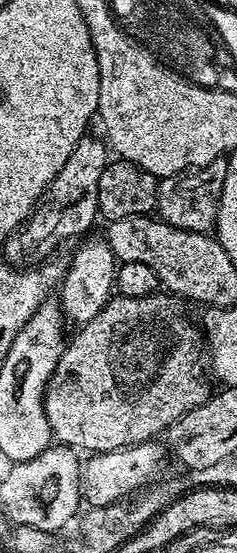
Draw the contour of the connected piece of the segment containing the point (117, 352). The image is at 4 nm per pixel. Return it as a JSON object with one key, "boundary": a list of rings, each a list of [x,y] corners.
{"boundary":[[[155,294],[142,298],[128,298],[127,296],[115,295],[104,306],[104,310],[100,310],[100,314],[96,314],[96,318],[92,318],[88,323],[81,325],[75,331],[78,333],[75,336],[71,335],[69,337],[68,343],[62,349],[60,362],[56,366],[52,378],[46,384],[46,394],[42,398],[46,417],[48,418],[48,426],[53,439],[59,445],[75,450],[83,448],[86,454],[97,454],[99,452],[111,452],[121,448],[130,448],[133,444],[144,444],[161,437],[170,425],[177,422],[182,416],[189,416],[191,412],[196,410],[196,406],[200,406],[203,402],[210,399],[212,395],[211,389],[206,389],[205,382],[198,380],[198,375],[202,372],[201,366],[198,365],[198,351],[200,353],[203,351],[204,340],[200,335],[199,325],[195,321],[193,324],[186,317],[186,312],[181,306],[183,307],[179,297],[173,294]]]}

